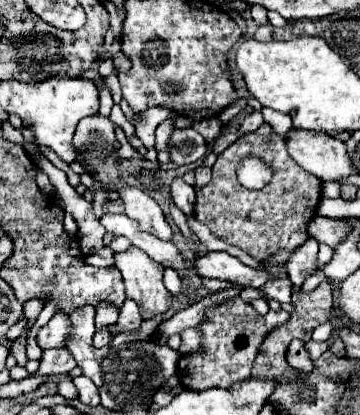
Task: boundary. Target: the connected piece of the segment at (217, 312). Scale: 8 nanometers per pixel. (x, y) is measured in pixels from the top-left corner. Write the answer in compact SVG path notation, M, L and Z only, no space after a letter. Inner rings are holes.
M240 297L228 299L226 303L218 305L206 315L204 323L200 325L204 341L202 351L182 355L178 361L178 377L182 381L182 387L192 391L206 391L214 387L232 389L236 381L248 381L262 341L272 329L284 325L288 319L290 313L286 313L284 309L268 311L261 316L251 304L244 303Z

